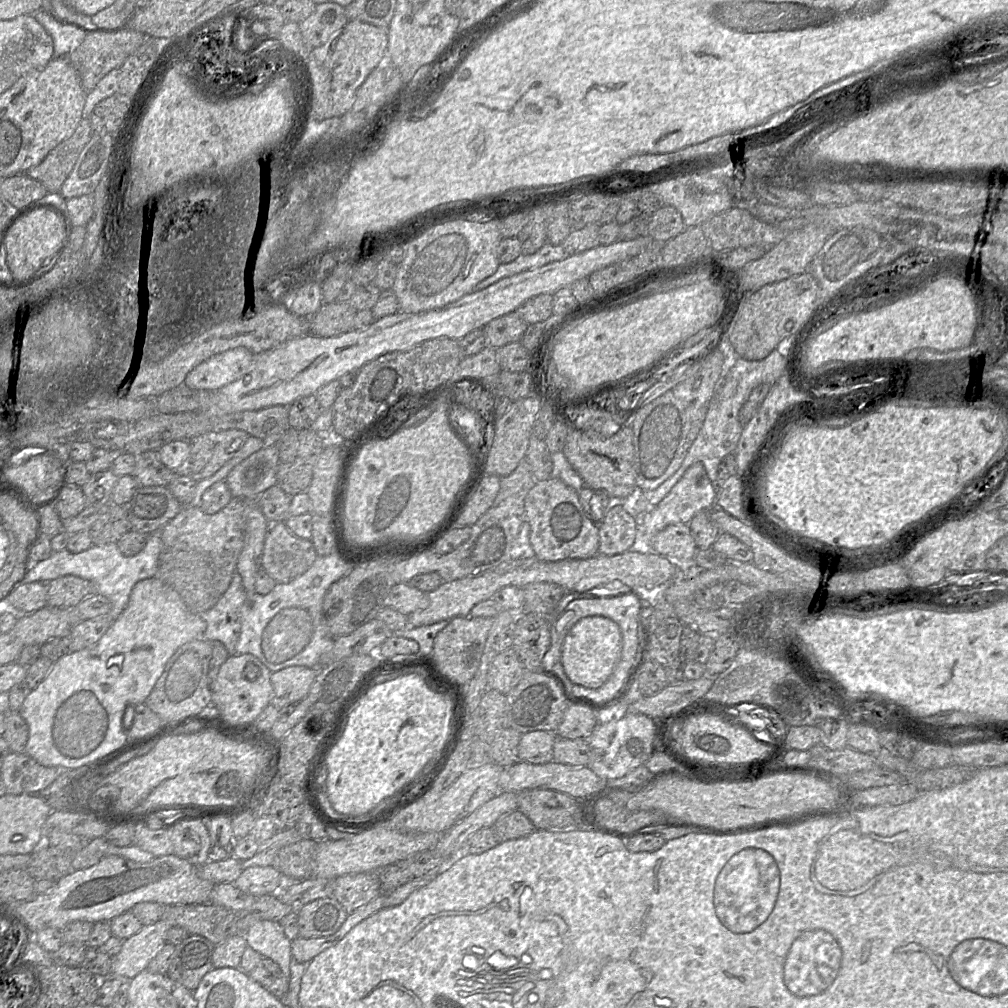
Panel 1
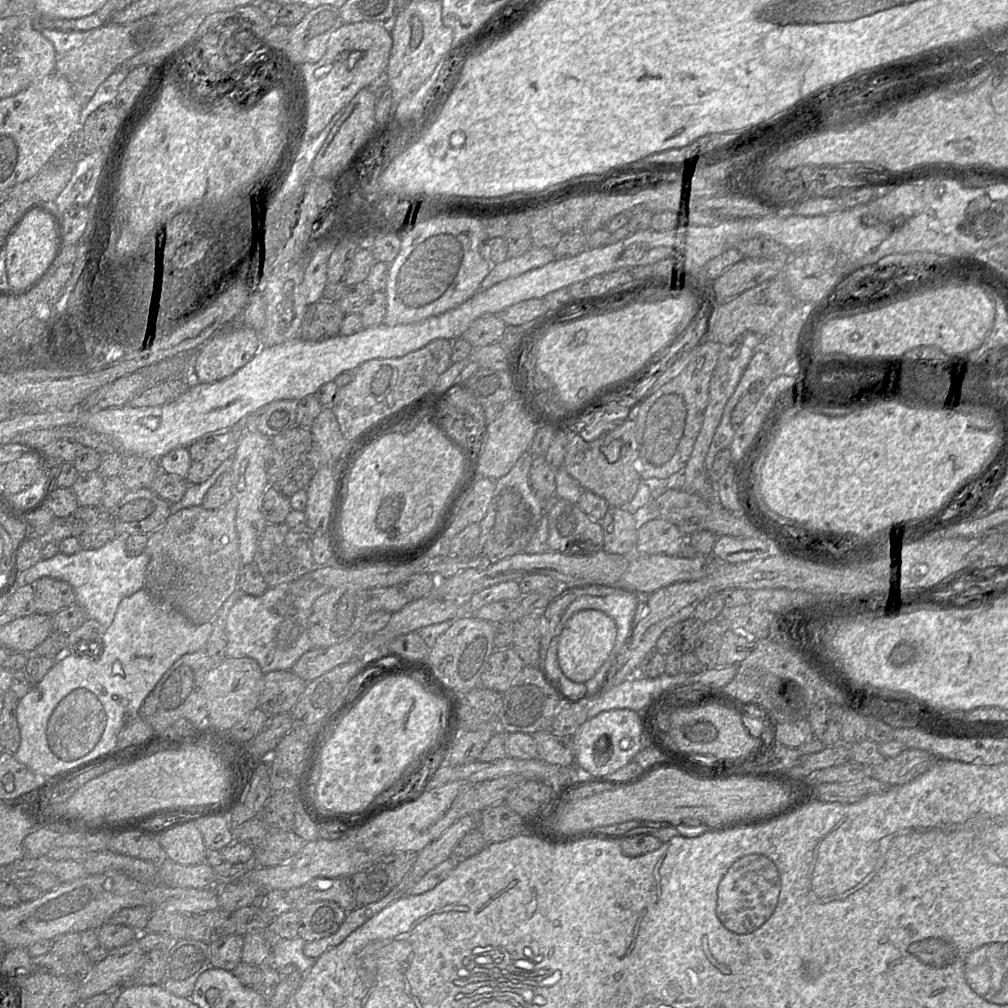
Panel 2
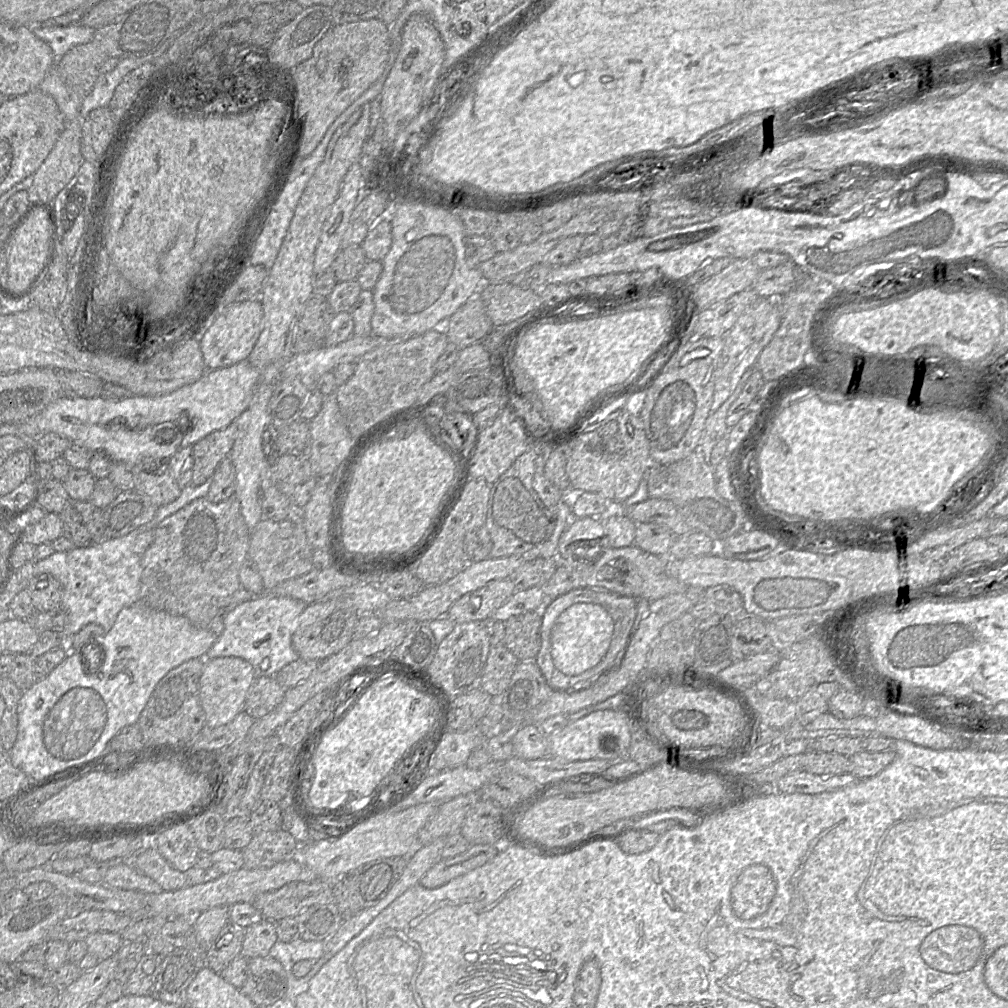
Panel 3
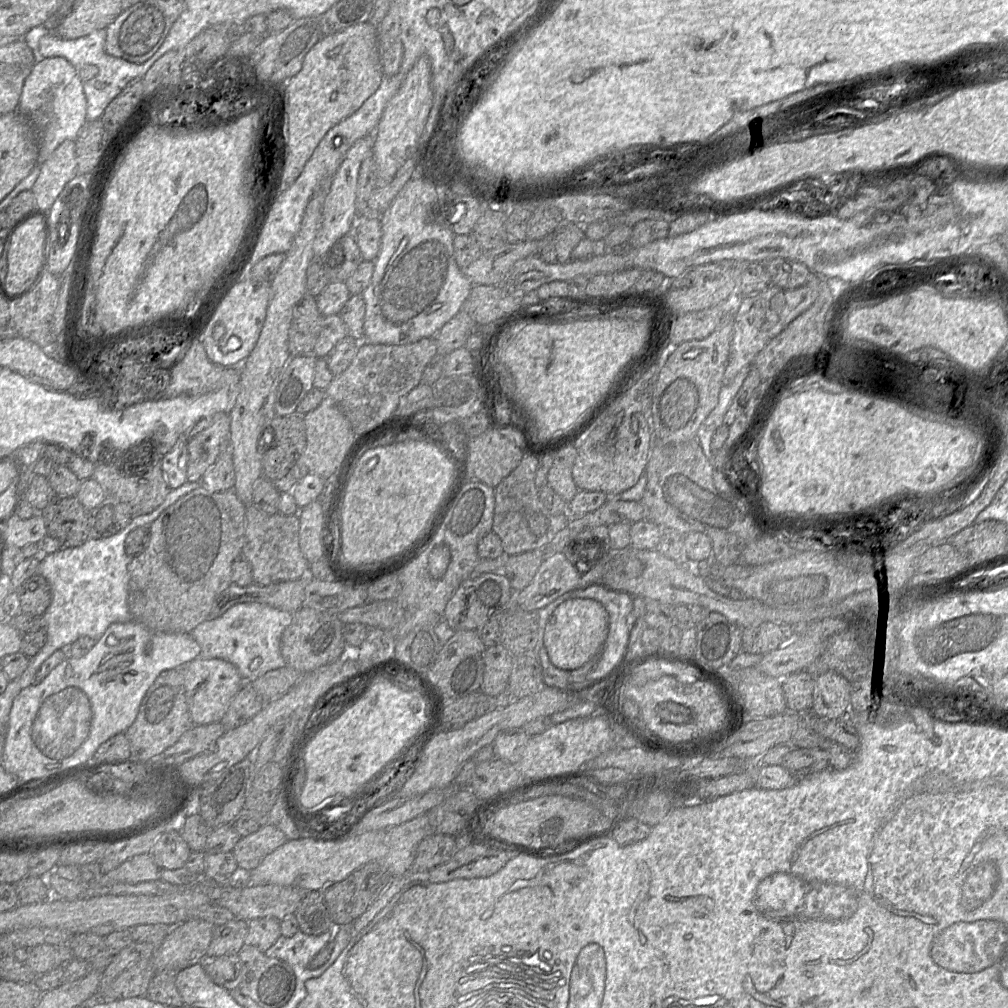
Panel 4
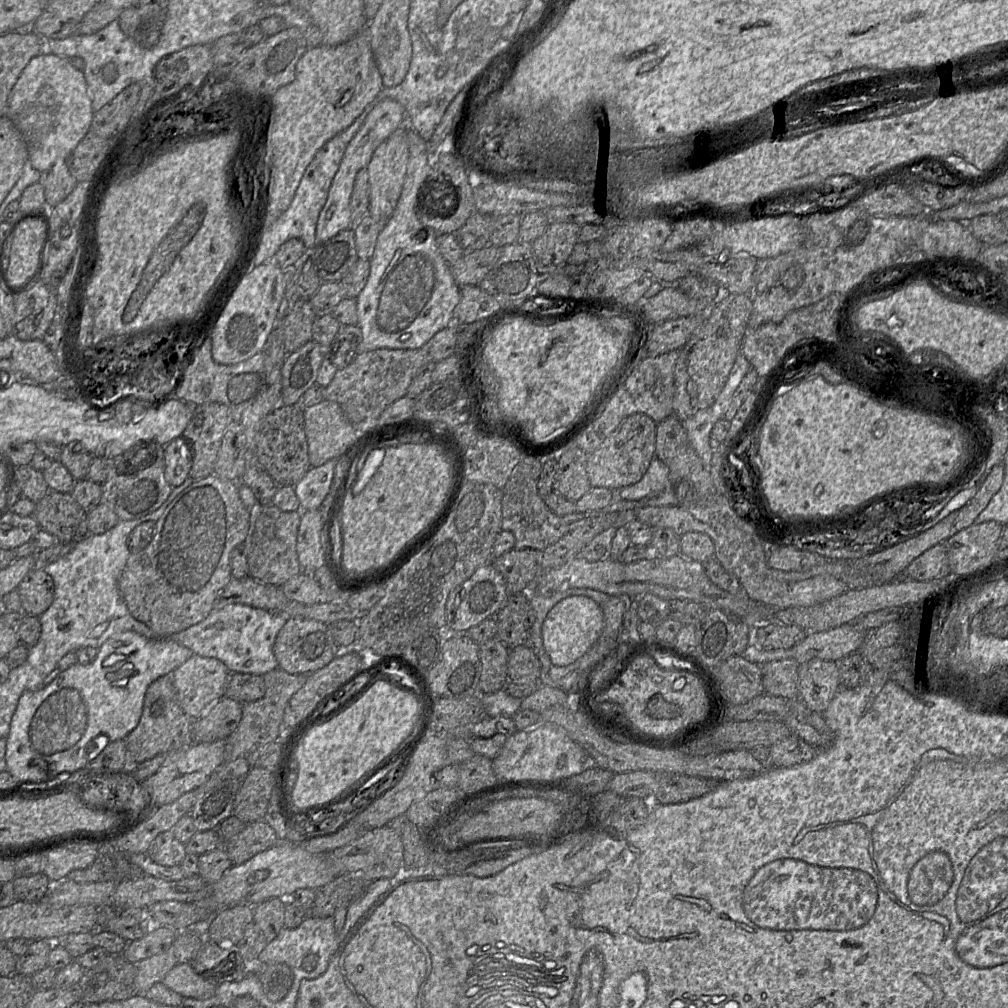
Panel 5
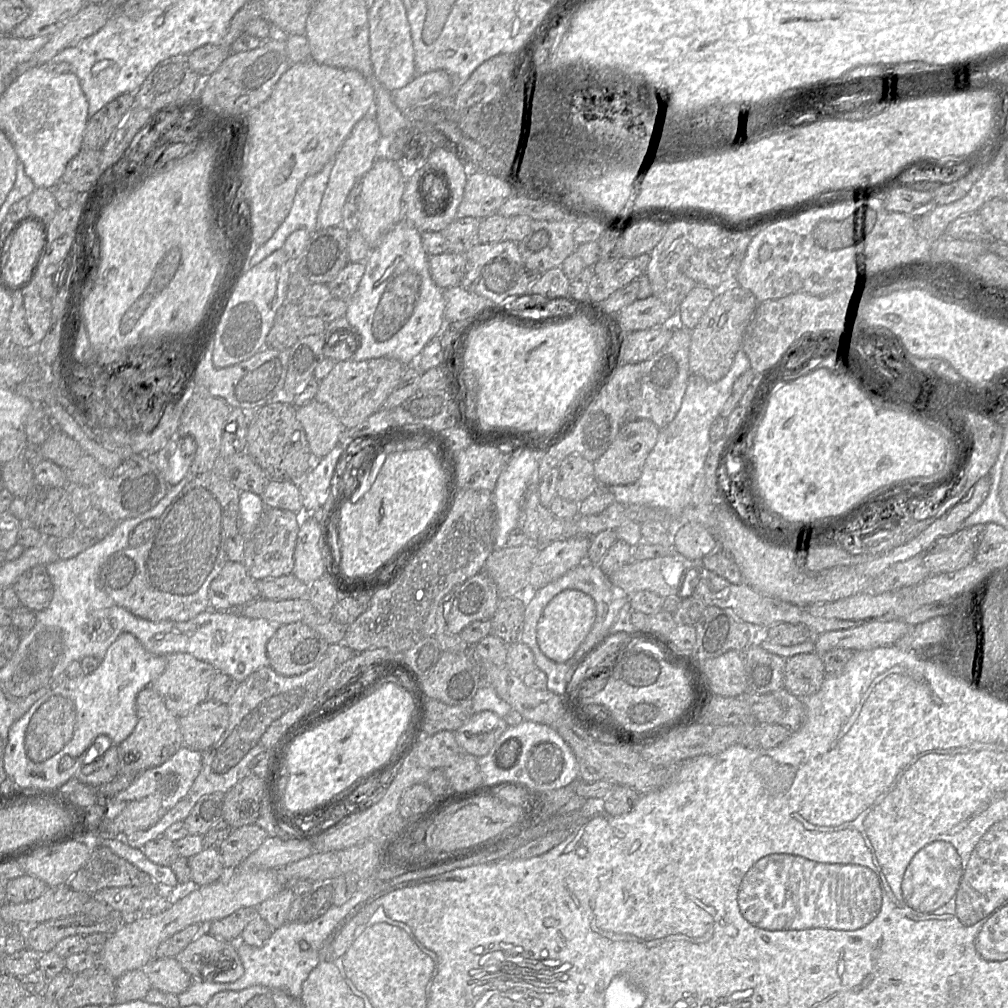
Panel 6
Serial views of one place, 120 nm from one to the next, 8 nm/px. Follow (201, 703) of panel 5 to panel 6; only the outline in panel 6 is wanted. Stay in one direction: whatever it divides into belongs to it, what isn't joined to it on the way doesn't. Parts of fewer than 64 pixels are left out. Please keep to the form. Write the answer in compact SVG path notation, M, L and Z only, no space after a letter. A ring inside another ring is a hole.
M188 653L167 655L166 661L164 672L150 686L161 696L167 709L179 718L208 699L209 685L217 670Z

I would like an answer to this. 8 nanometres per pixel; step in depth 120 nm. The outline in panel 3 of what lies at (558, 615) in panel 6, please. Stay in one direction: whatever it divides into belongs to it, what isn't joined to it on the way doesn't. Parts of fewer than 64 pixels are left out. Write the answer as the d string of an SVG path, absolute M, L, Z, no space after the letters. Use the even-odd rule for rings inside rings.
M576 603L563 611L551 630L551 656L557 670L567 676L580 675L596 666L605 656L614 631L614 621L602 606Z

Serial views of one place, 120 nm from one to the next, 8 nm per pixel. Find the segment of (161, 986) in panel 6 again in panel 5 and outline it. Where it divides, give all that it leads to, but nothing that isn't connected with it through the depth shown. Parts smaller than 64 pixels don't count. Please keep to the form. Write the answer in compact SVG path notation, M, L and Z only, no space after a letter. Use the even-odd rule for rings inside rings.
M189 963L174 966L162 981L183 998L205 1000L215 994L217 984L198 975Z

